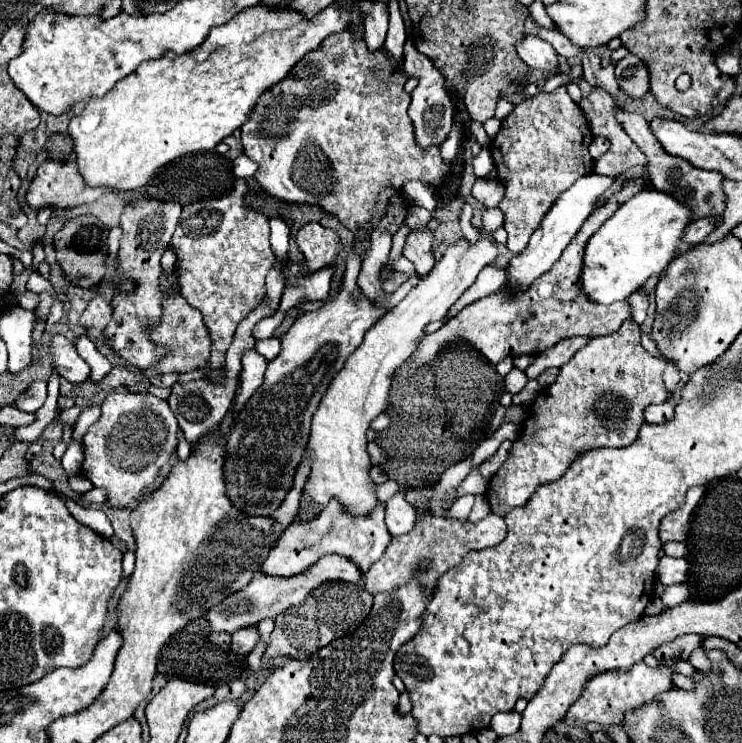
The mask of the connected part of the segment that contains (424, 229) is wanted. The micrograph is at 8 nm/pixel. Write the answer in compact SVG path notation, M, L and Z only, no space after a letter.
M418 226L410 230L404 246L404 256L416 266L416 272L420 276L428 274L434 266L434 256L432 256L432 242L434 242L434 232L428 226Z

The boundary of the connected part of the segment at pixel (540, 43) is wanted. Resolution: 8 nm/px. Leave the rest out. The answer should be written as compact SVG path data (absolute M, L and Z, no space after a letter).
M526 36L520 44L516 44L520 58L534 70L544 74L556 74L558 70L558 52L538 36Z

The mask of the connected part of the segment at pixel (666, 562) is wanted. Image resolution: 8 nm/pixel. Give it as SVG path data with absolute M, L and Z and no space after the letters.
M662 556L658 562L658 568L656 568L656 578L664 586L670 586L674 582L686 582L688 580L688 560Z

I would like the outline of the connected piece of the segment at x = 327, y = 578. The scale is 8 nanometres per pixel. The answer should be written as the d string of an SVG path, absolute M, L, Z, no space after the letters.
M328 554L324 558L320 558L314 566L310 566L308 570L304 570L302 574L296 576L288 576L288 578L276 578L276 576L264 576L260 572L254 574L252 582L242 588L240 592L234 592L232 596L228 596L220 606L212 608L208 612L208 624L214 632L236 632L240 628L248 628L248 626L258 626L260 620L264 618L276 618L278 614L286 612L288 608L300 606L306 596L318 588L324 582L334 582L334 580L342 580L342 582L358 582L360 570L356 568L356 564L352 564L350 560L346 560L344 556L336 556L336 554Z

